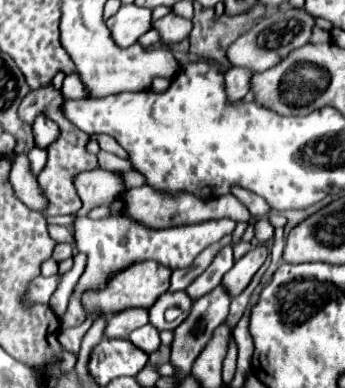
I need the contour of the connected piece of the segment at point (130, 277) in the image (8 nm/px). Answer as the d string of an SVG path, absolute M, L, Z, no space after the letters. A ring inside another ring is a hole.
M152 260L148 262L138 262L138 264L132 264L130 268L122 270L122 274L114 276L108 286L100 292L88 292L84 294L82 302L84 302L84 308L90 312L90 318L88 322L92 322L92 318L96 314L114 314L114 312L120 312L124 308L132 308L132 306L144 306L144 308L150 308L158 296L162 296L164 292L168 292L168 286L170 286L170 274L172 270L166 268L166 266L160 266Z

